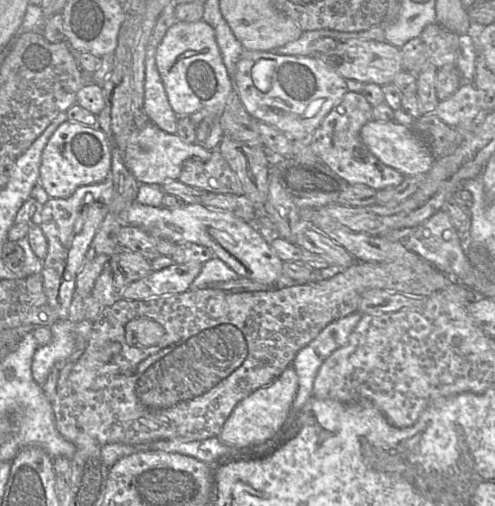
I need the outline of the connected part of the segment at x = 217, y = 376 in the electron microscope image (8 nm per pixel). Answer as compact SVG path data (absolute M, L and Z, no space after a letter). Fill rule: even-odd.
M419 259L419 262L414 265L356 261L346 269L333 269L333 272L322 280L303 284L290 284L286 287L273 288L266 291L231 293L216 288L205 288L200 290L187 290L183 293L157 296L144 300L124 300L118 297L118 299L111 306L103 308L100 316L93 323L90 339L83 354L73 364L73 368L64 385L60 389L57 387L57 394L52 402L56 428L62 437L74 444L76 448L96 446L102 447L109 443L139 444L162 439L197 441L217 436L219 435L225 421L240 401L257 389L268 386L274 382L285 371L285 369L291 366L297 353L308 345L328 324L357 312L362 294L365 291L376 288L388 291L398 291L409 295L428 297L442 291L453 281L454 280L451 277L440 272L433 265L423 259ZM214 297L223 297L227 301L227 313L219 319L211 318L206 311L207 301ZM136 318L149 318L163 326L165 333L157 345L144 347L139 342L134 345L127 342L125 327L129 321ZM108 342L119 343L121 345L121 349L118 353L112 356L112 359L109 362L103 362L100 360L100 350Z

